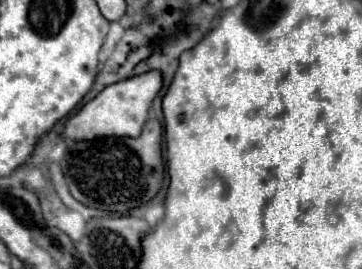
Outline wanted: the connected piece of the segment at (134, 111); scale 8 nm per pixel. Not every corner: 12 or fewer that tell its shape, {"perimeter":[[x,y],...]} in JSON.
{"perimeter":[[160,71],[108,85],[62,135],[138,137]]}

